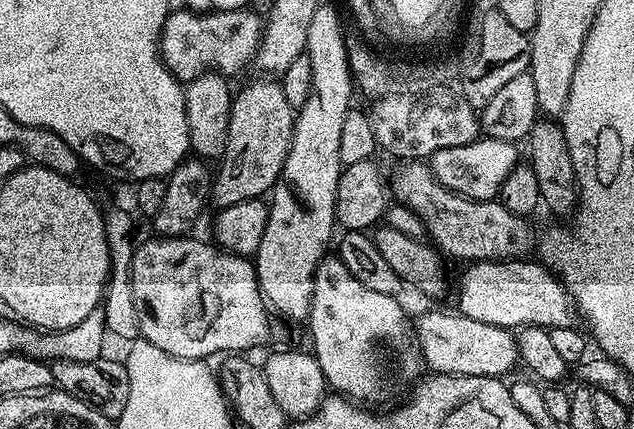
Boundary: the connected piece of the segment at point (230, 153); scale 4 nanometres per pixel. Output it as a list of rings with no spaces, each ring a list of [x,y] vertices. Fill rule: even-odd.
[[[280,83],[253,84],[236,93],[229,119],[229,141],[219,161],[221,169],[216,169],[211,180],[211,200],[218,209],[264,197],[280,181],[294,119],[295,109],[287,102]]]

